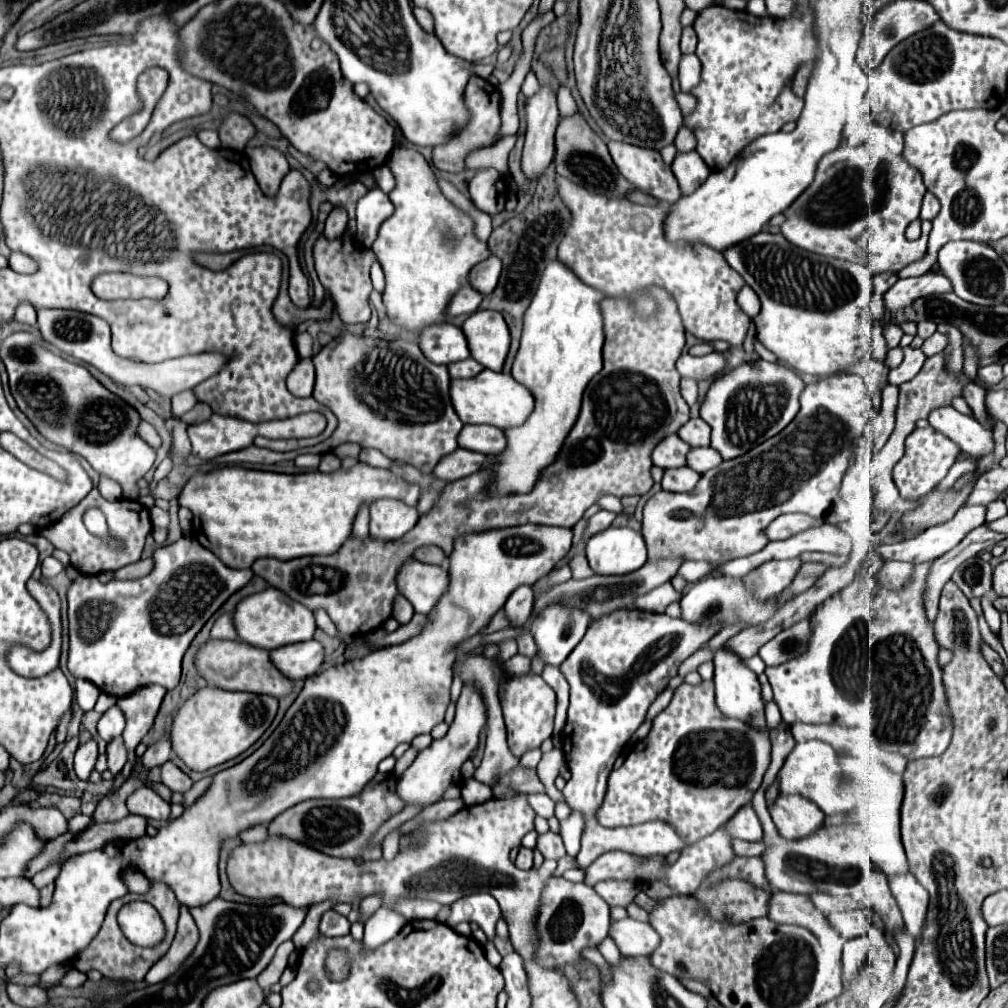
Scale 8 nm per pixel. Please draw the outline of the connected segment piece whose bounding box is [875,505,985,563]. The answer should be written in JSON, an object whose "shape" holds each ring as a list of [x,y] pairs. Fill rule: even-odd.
{"shape":[[[967,505],[961,507],[953,519],[941,523],[941,525],[933,525],[929,529],[925,529],[923,533],[919,533],[917,537],[899,541],[895,545],[879,545],[875,551],[883,557],[883,559],[897,559],[897,561],[907,561],[907,563],[921,563],[921,561],[931,561],[941,557],[943,553],[947,553],[947,549],[953,549],[971,529],[979,527],[985,523],[985,505]]]}

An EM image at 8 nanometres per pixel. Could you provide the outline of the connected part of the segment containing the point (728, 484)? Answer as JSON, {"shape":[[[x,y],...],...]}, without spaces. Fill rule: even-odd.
{"shape":[[[839,373],[819,379],[803,389],[799,401],[801,409],[797,417],[779,435],[747,451],[743,457],[723,461],[719,467],[703,473],[699,487],[695,487],[691,493],[659,491],[645,503],[643,537],[649,549],[649,563],[679,559],[723,565],[731,559],[747,557],[763,549],[763,545],[769,541],[763,529],[783,513],[805,513],[815,519],[825,517],[833,499],[839,495],[843,475],[853,459],[853,445],[863,435],[873,405],[861,375],[855,373]]]}

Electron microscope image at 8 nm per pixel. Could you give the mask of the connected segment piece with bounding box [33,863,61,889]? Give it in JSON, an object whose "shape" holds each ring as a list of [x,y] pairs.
{"shape":[[[57,863],[57,865],[51,865],[51,867],[43,869],[43,871],[39,871],[39,873],[33,877],[33,885],[35,885],[37,889],[41,889],[41,887],[45,887],[45,885],[53,883],[53,881],[57,879],[59,871],[61,871],[61,863]]]}

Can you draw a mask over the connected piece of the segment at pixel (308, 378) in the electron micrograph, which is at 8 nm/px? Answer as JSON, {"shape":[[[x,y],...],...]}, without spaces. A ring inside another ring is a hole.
{"shape":[[[301,359],[287,377],[287,389],[295,397],[309,397],[315,385],[315,367],[311,359]]]}

